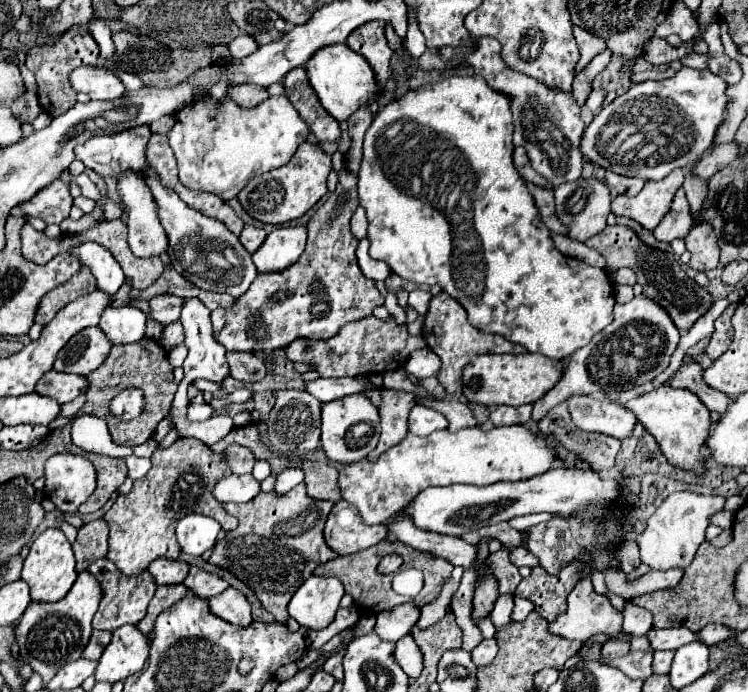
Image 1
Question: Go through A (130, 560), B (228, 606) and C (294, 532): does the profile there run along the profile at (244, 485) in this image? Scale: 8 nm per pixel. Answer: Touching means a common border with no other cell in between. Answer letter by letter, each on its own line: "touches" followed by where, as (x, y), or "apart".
A: touches (214, 489)
B: apart
C: touches (243, 502)

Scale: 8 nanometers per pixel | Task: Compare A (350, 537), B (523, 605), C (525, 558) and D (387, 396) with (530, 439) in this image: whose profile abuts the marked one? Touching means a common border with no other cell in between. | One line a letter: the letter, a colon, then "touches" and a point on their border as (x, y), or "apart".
A: touches (361, 516)
B: apart
C: apart
D: touches (387, 448)

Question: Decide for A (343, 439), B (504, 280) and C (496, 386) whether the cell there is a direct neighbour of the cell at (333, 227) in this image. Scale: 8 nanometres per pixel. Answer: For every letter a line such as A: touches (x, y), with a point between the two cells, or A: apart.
A: apart
B: touches (357, 190)
C: apart

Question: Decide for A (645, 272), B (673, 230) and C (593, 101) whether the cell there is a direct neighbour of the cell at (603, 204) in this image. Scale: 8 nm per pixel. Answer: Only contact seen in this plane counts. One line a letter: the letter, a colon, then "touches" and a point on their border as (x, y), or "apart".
A: touches (596, 234)
B: apart
C: apart

